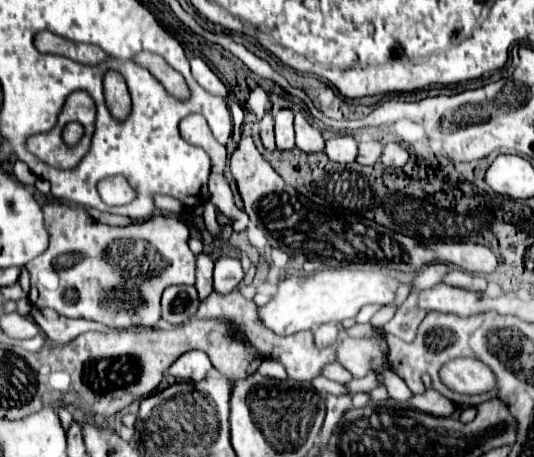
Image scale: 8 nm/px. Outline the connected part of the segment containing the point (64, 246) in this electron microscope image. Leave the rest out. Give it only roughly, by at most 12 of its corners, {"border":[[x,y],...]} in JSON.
{"border":[[48,204],[26,264],[38,308],[110,328],[158,324],[196,284],[162,216],[122,230]]}

